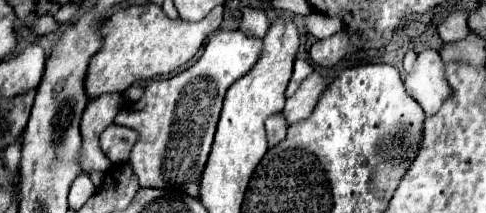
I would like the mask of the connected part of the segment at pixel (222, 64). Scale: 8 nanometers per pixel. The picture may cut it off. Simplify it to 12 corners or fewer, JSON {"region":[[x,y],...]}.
{"region":[[218,31],[150,81],[116,125],[140,131],[142,187],[198,197],[224,95],[262,39]]}

